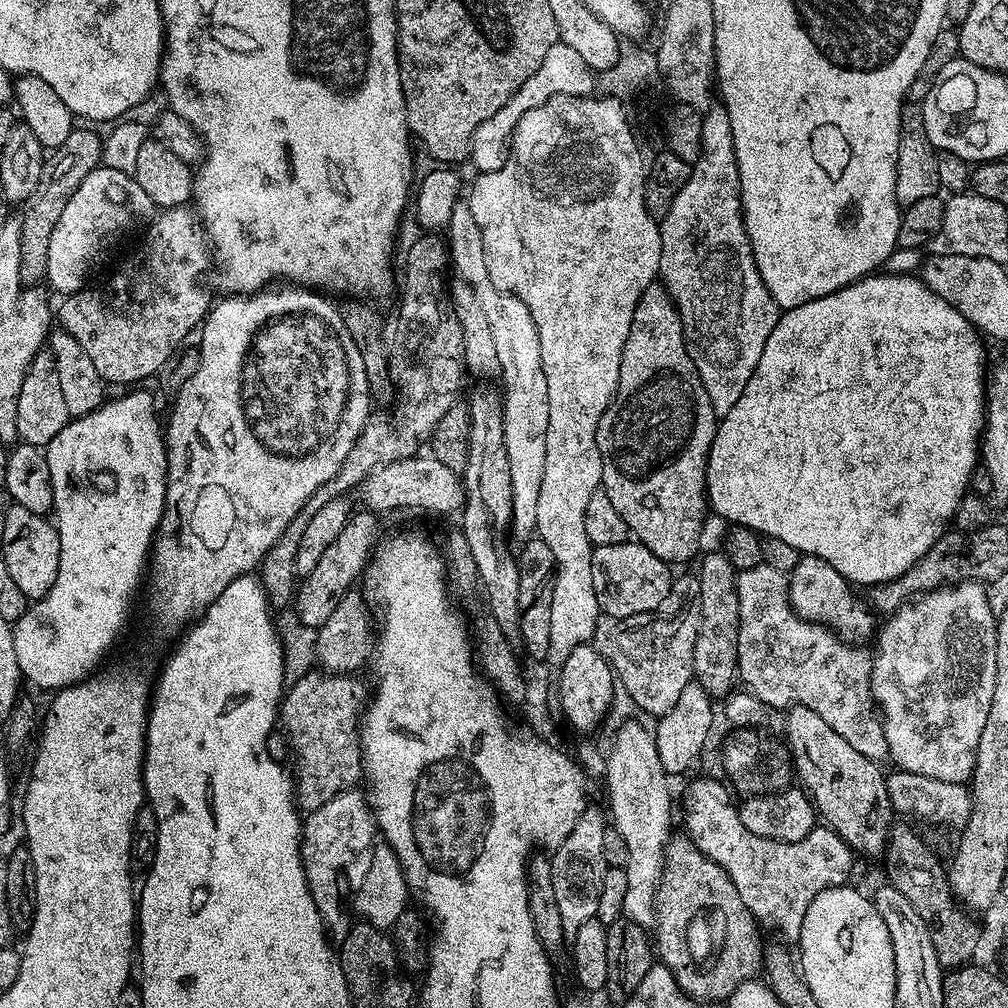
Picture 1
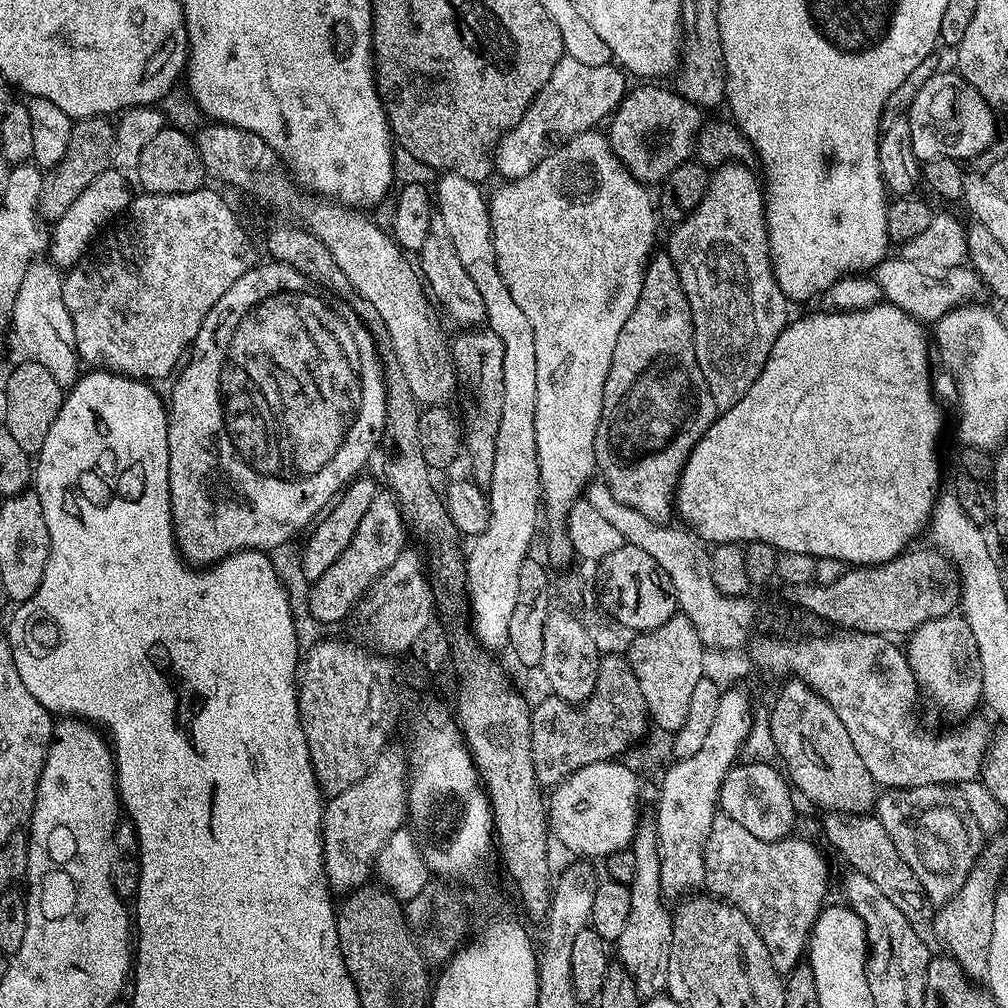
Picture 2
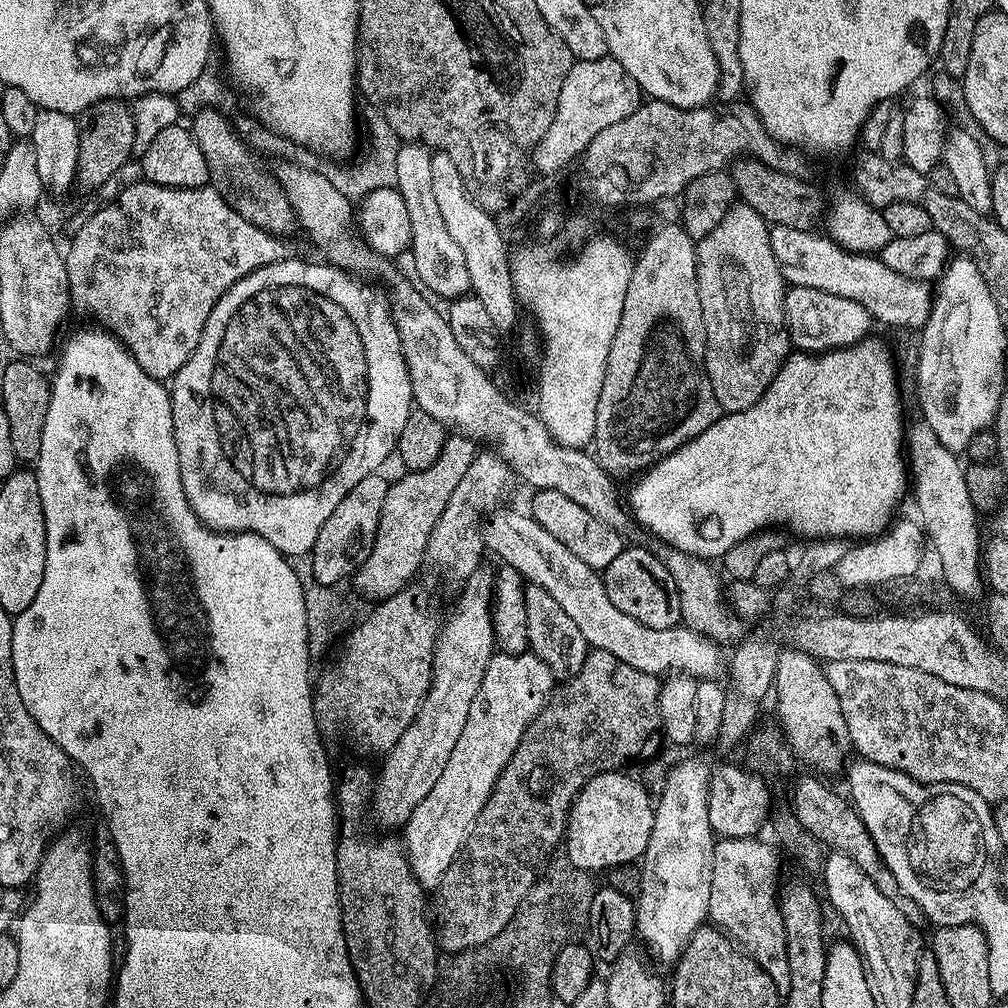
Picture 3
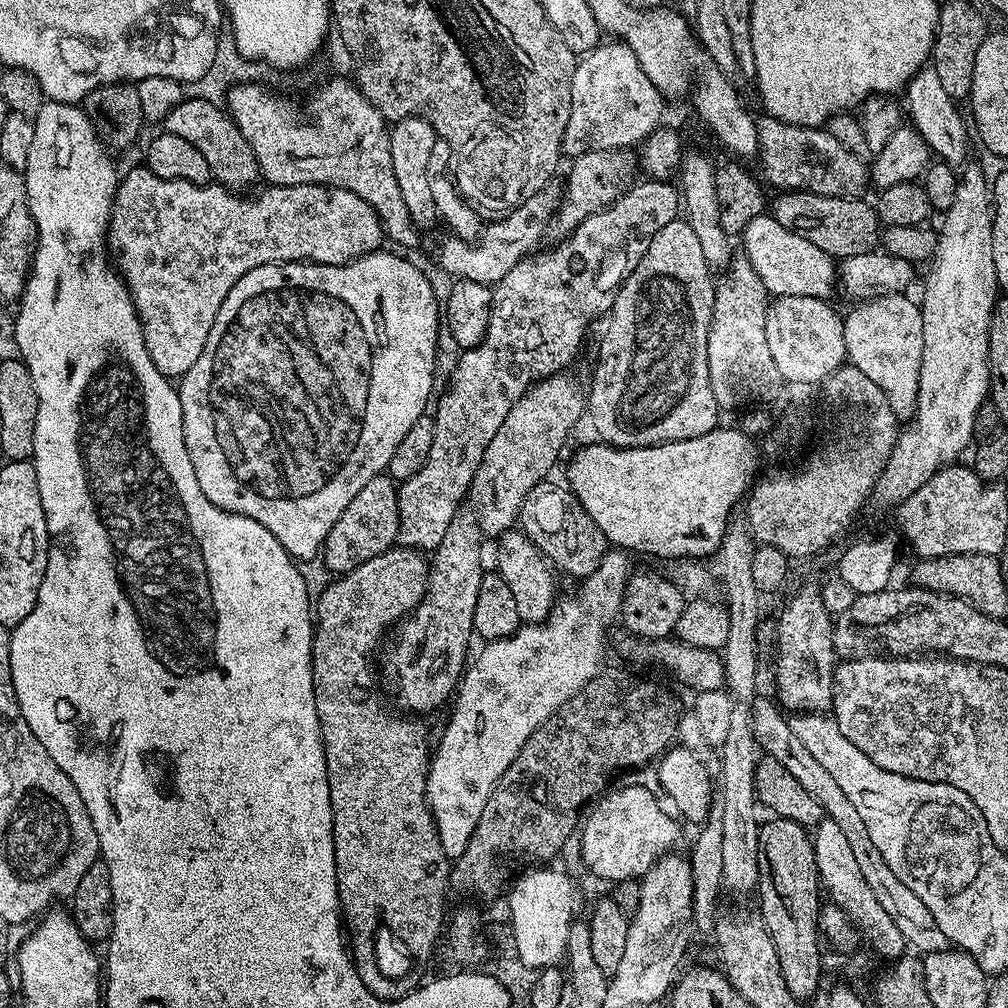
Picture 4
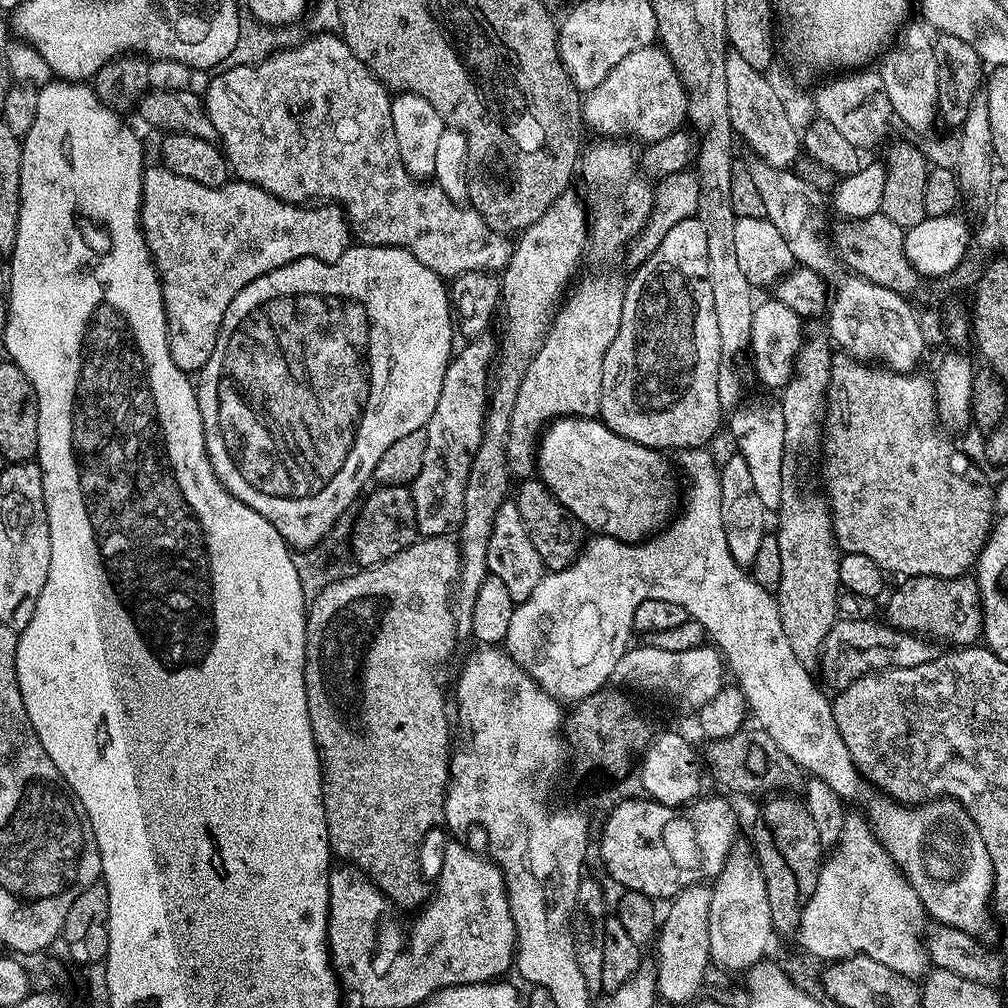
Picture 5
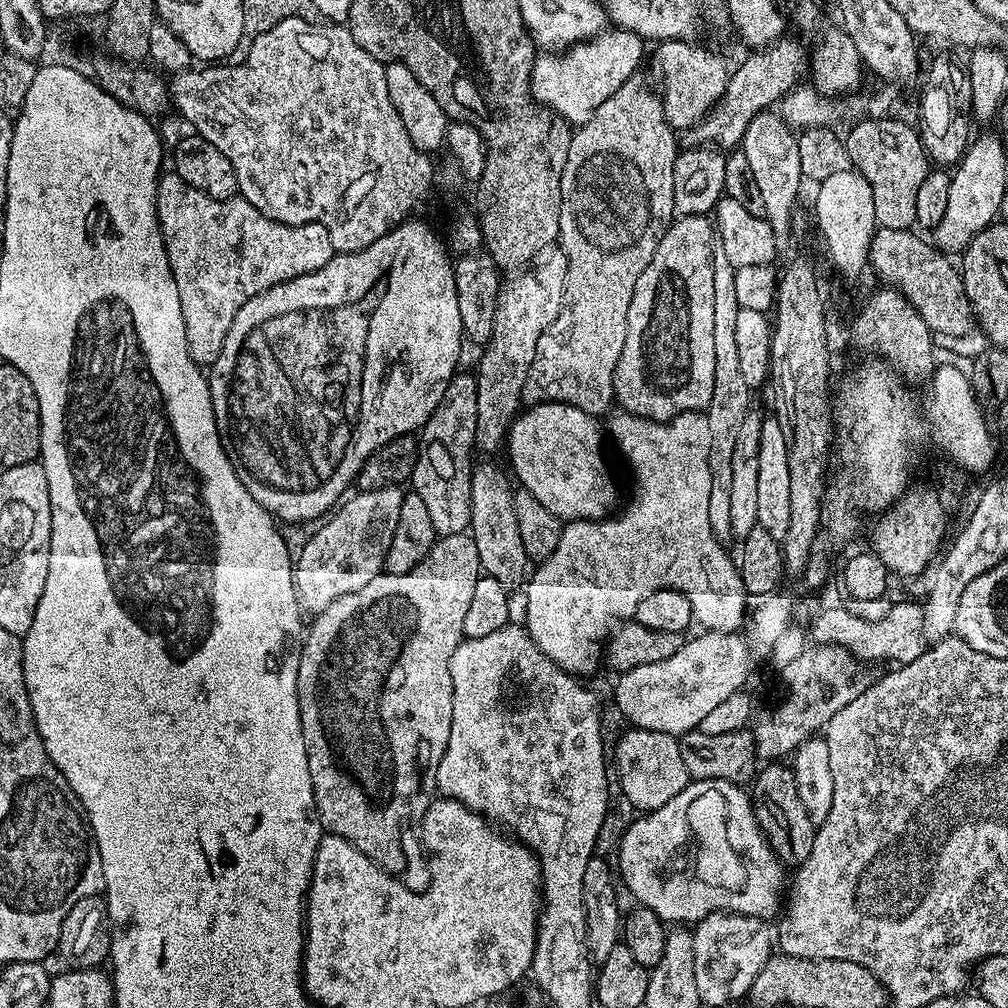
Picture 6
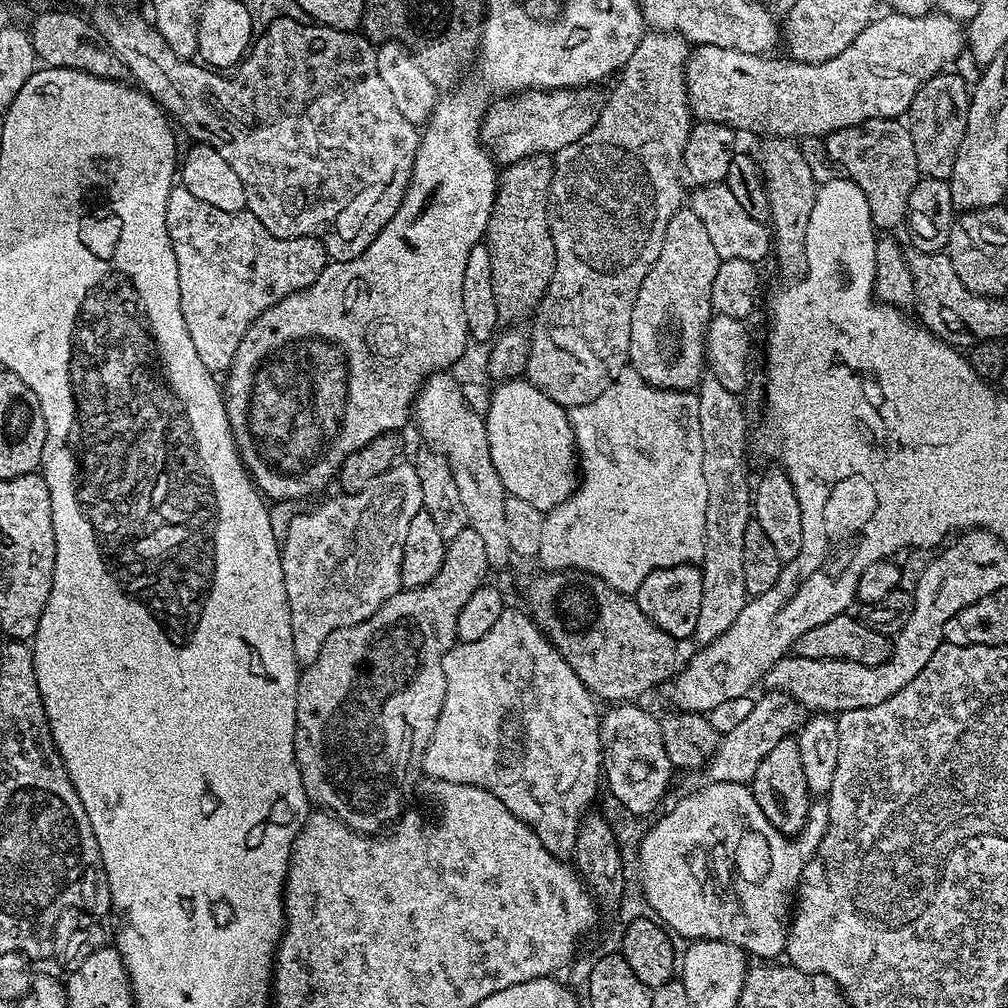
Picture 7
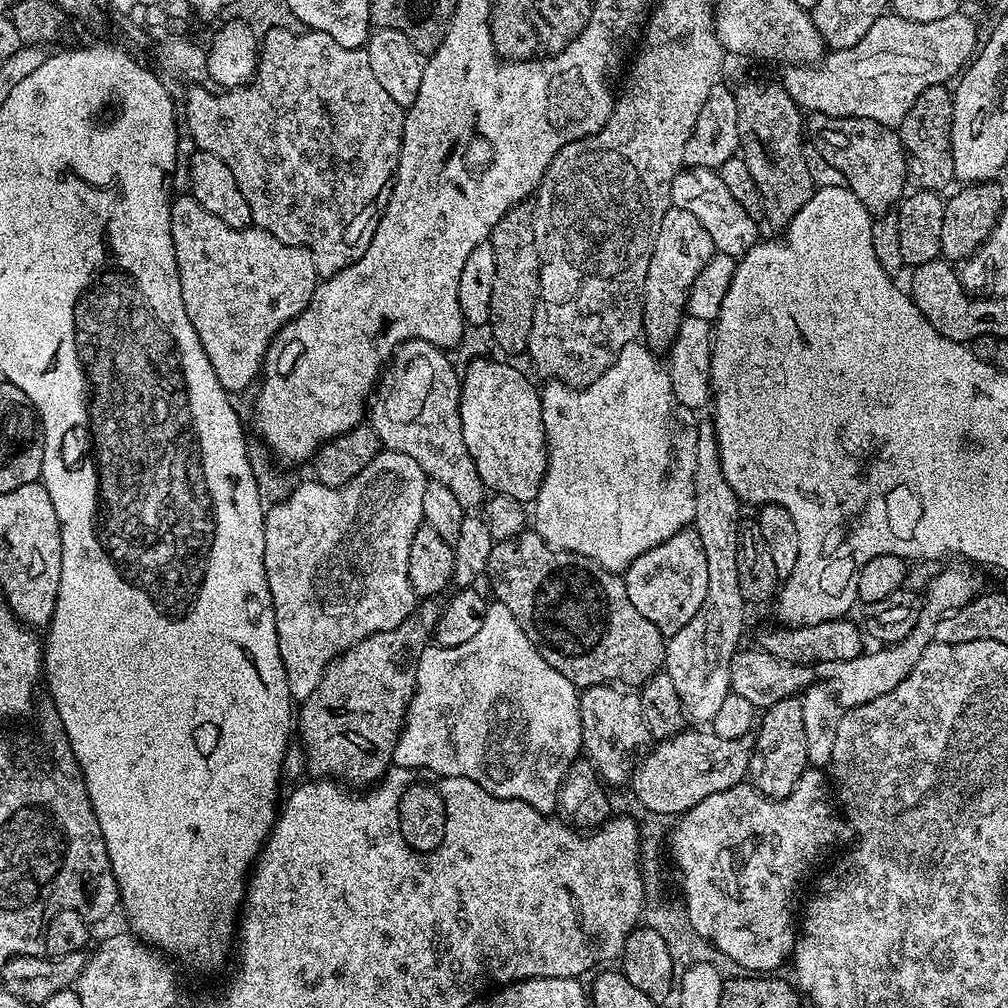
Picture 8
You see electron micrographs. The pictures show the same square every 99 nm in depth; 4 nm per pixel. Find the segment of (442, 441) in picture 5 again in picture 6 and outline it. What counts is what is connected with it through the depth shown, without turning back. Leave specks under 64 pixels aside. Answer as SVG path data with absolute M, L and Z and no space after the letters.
M461 371L453 376L442 394L442 402L434 410L419 433L418 440L423 447L416 459L414 474L410 484L422 498L430 522L434 522L437 537L468 532L470 518L470 486L474 459L472 452L476 448L476 419L478 418L478 394L476 377L471 371Z

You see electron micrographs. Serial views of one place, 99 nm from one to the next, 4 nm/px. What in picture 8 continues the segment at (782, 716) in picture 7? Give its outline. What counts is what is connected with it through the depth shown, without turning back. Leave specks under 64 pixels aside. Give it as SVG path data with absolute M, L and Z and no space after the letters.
M685 730L677 734L677 736L670 737L669 740L661 740L651 750L645 751L642 759L635 765L634 771L630 776L630 789L636 795L636 800L641 804L641 809L647 812L654 812L656 814L666 814L671 818L679 817L681 814L688 811L688 809L698 806L698 802L702 802L702 798L710 798L710 794L718 794L722 790L730 790L736 784L745 783L748 775L748 763L752 757L752 749L747 739L743 740L731 740L730 738L718 738L711 732L711 730L696 730L700 732L691 732L691 730Z

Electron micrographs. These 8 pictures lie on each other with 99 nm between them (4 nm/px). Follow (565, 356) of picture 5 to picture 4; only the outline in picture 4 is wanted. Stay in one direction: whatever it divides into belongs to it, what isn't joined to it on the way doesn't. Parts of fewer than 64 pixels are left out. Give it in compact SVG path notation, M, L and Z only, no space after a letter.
M557 374L555 376L547 376L544 380L538 380L533 383L532 387L526 390L526 394L522 394L522 398L518 398L518 402L514 402L514 406L510 410L510 414L506 414L506 418L502 418L502 426L498 426L498 434L494 434L494 438L490 438L490 446L486 446L486 450L482 454L482 462L478 466L478 470L472 479L472 485L468 488L467 499L470 501L471 511L476 513L476 520L480 523L480 531L485 537L499 537L501 534L509 531L519 521L520 511L522 510L522 502L526 502L526 494L530 494L530 490L534 490L534 486L538 486L538 482L545 479L549 475L548 472L556 464L556 459L560 456L560 451L564 448L564 443L568 440L568 435L572 432L572 427L579 422L580 419L585 419L586 416L586 392L580 384L572 376L568 374Z

